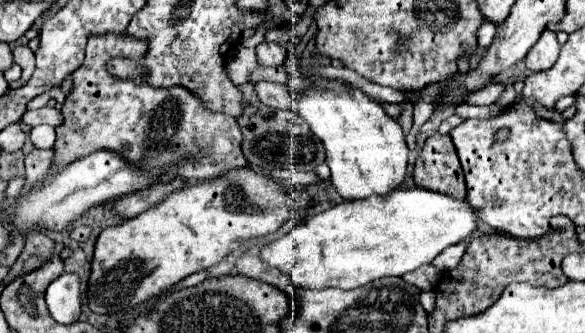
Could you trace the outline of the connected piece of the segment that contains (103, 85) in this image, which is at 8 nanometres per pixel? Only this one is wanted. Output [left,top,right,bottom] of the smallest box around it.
[49,34,247,180]

